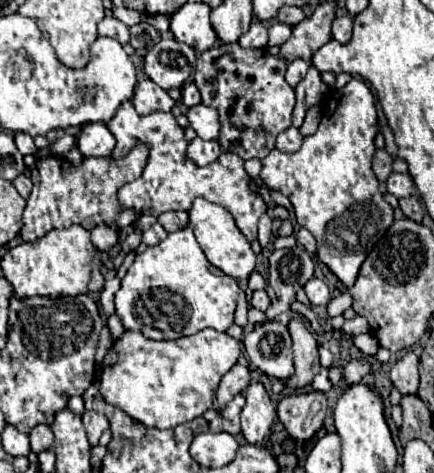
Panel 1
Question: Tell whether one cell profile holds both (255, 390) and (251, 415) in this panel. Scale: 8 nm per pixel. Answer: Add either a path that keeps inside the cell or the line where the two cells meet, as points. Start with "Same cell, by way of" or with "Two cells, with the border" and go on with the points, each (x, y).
Same cell, by way of (254, 403)

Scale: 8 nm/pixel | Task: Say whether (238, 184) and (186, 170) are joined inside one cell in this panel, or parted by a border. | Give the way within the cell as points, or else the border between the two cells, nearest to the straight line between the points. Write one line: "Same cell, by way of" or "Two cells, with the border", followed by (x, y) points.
Same cell, by way of (201, 185)

